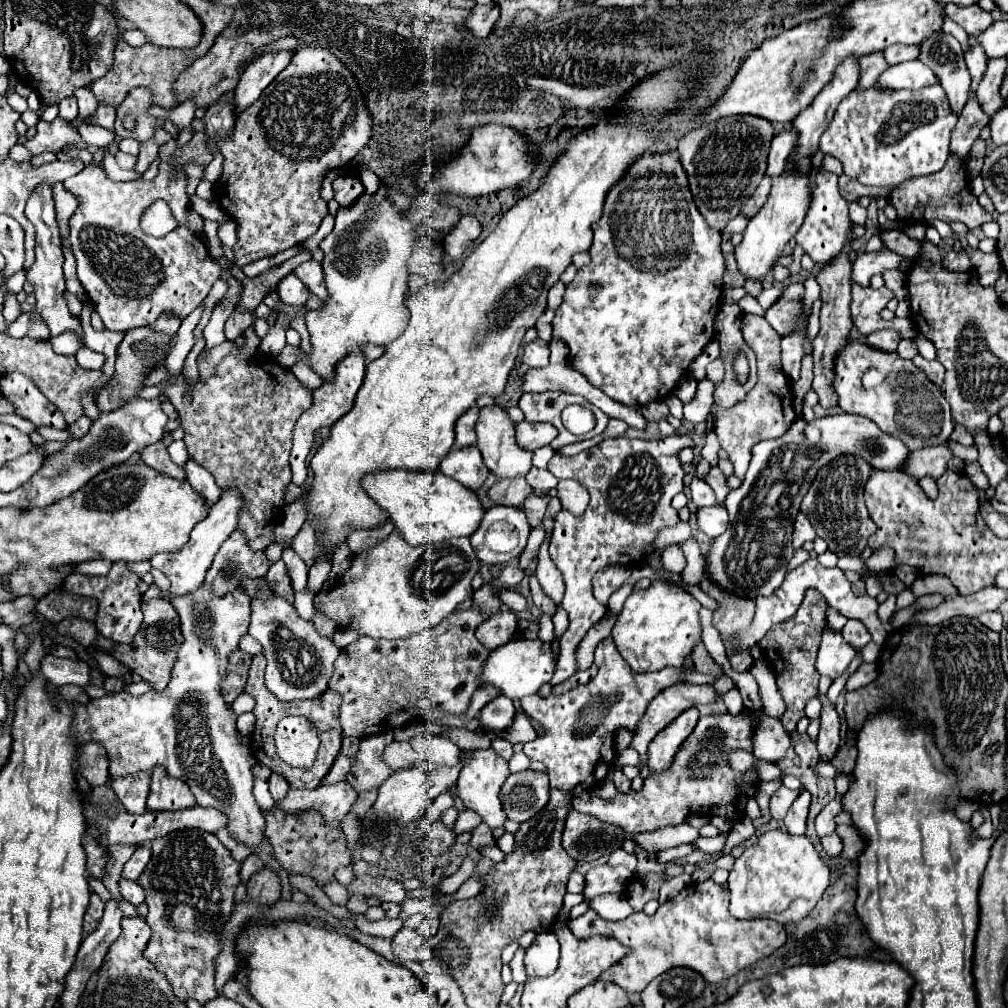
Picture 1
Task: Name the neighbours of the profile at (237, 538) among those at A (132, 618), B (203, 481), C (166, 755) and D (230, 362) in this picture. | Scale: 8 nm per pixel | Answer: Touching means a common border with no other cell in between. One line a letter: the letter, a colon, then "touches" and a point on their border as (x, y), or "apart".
A: apart
B: apart
C: touches (219, 595)
D: touches (248, 542)

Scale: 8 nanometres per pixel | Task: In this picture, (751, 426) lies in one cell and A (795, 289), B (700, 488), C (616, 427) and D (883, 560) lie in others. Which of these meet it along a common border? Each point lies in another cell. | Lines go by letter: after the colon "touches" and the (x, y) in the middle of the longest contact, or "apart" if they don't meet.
A: touches (771, 326)
B: apart
C: apart
D: apart

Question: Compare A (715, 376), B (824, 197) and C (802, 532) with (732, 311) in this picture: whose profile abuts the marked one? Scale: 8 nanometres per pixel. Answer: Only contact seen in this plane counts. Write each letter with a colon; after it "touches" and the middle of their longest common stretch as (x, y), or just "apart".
A: touches (723, 366)
B: apart
C: apart

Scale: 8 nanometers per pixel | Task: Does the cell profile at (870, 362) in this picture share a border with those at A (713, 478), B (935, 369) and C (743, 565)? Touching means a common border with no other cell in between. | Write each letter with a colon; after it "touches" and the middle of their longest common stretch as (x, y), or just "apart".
A: apart
B: touches (925, 373)
C: touches (879, 427)

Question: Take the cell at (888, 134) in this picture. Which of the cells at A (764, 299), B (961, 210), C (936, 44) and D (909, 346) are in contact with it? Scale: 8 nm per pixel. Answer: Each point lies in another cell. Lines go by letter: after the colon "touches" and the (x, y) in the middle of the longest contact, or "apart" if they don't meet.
A: apart
B: touches (924, 175)
C: touches (948, 98)
D: apart

